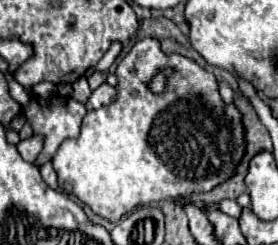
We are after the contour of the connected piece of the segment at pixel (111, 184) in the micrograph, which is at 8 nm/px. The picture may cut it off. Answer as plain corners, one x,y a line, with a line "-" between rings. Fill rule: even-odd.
146,37
140,39
118,63
116,77
116,99
110,105
88,111
82,119
80,135
66,139
52,159
54,171
58,173
58,183
66,193
76,195
100,217
118,221
120,217
132,213
138,205
212,191
236,173
246,153
242,111
234,103
222,101
218,81
210,71
184,55
166,55
156,37
-
162,69
172,69
172,75
166,77
166,89
162,93
152,93
148,83

